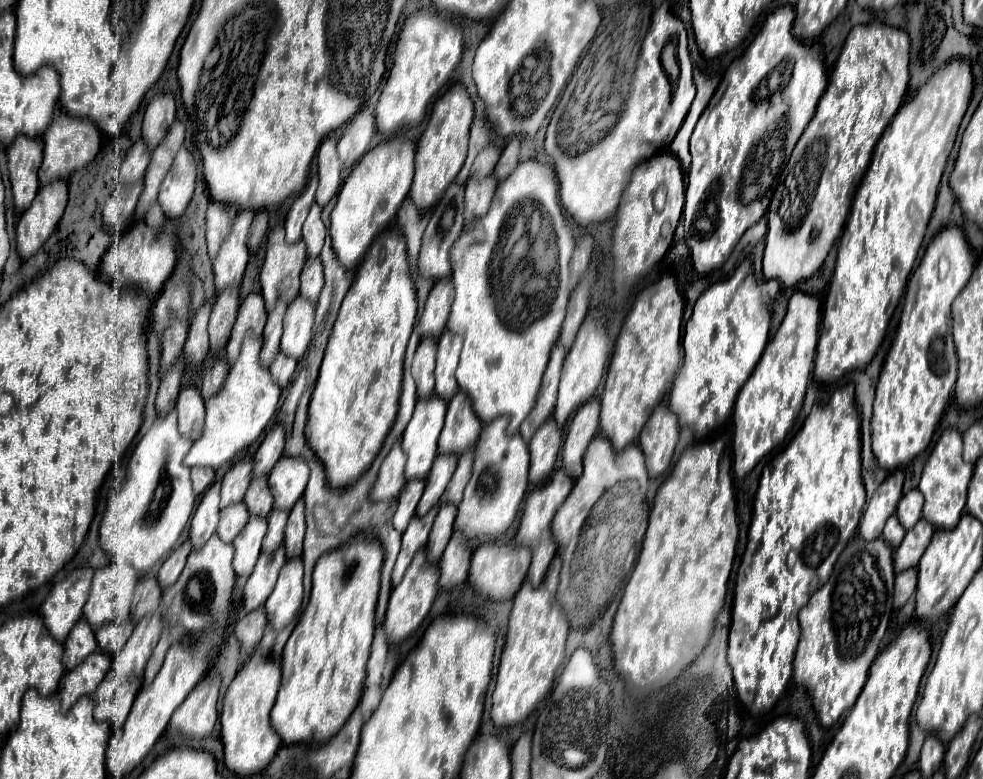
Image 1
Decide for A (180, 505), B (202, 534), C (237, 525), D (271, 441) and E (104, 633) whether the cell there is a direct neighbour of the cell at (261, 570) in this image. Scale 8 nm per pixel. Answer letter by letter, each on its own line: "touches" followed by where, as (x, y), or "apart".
A: apart
B: apart
C: apart
D: apart
E: apart

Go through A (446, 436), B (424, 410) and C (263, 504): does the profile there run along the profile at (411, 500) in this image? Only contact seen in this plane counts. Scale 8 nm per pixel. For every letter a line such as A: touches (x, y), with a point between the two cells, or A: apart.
A: apart
B: touches (417, 478)
C: apart

